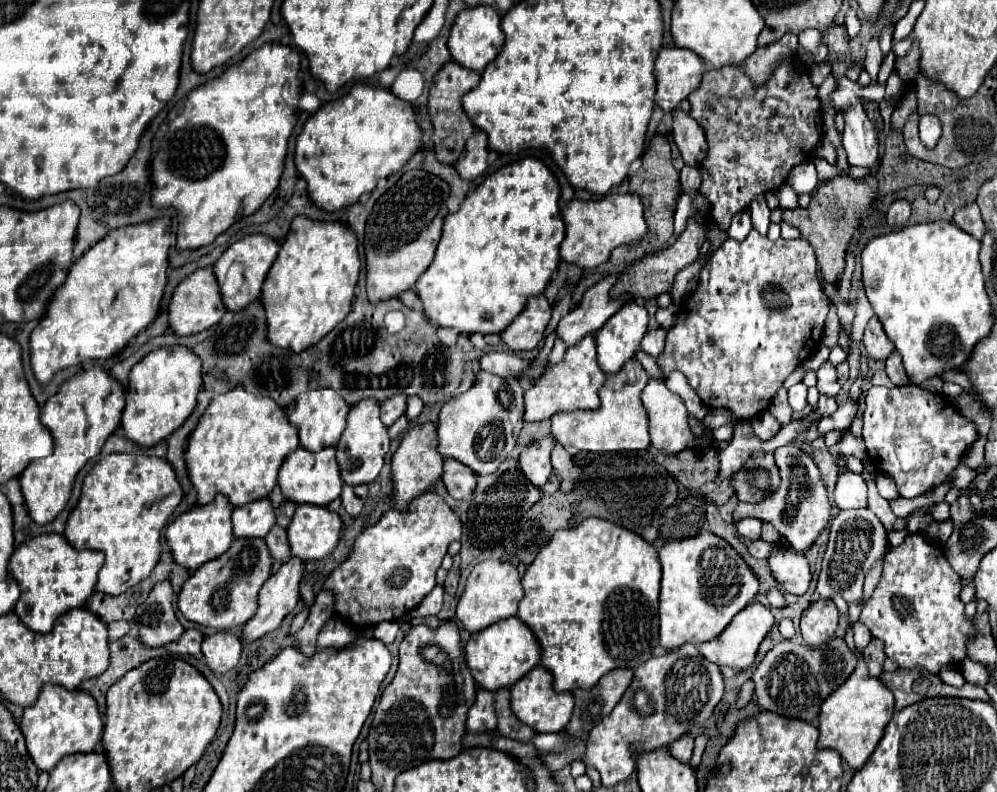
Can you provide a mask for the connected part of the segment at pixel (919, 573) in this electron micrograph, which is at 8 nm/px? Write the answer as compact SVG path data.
M907 534L903 544L889 548L885 554L883 576L867 600L861 612L861 622L871 630L871 634L885 642L885 654L899 664L899 668L923 668L933 674L939 674L943 666L959 668L961 660L967 656L967 642L973 634L973 620L963 616L963 602L959 600L961 578L949 566L941 546L933 544L923 534Z

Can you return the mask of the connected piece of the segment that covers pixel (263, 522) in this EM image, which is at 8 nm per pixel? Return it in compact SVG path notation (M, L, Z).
M267 498L249 502L249 506L233 508L231 514L235 538L265 538L275 524L275 510Z

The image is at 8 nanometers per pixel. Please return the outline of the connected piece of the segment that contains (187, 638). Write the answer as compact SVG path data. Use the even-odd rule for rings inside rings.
M191 628L191 630L185 630L179 640L169 642L165 648L171 654L177 654L177 656L203 658L203 654L201 654L201 642L203 642L203 634L199 630L195 630L195 628Z

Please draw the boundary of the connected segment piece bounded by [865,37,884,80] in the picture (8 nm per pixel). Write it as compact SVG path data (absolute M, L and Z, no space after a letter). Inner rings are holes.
M873 37L867 46L865 64L869 64L869 75L871 75L874 80L876 79L876 75L878 75L883 58L884 55L880 49L878 38Z

